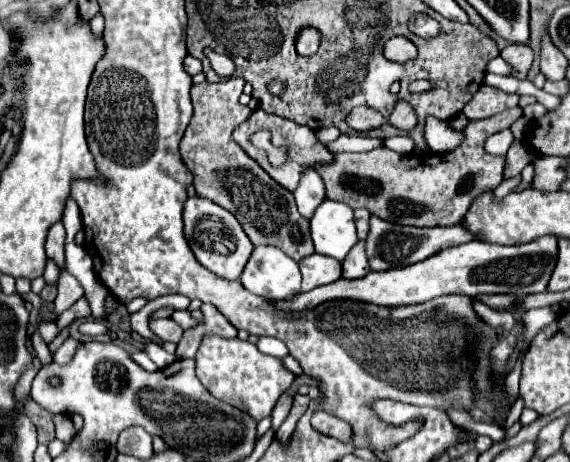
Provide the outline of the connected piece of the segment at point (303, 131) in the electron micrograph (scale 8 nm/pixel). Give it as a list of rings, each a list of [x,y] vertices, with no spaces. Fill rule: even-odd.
[[[258,108],[244,124],[240,124],[240,126],[234,130],[234,140],[236,140],[236,142],[246,150],[246,154],[248,154],[250,158],[254,158],[280,186],[284,186],[284,188],[290,190],[290,192],[296,190],[296,186],[298,186],[298,182],[300,182],[300,174],[302,174],[304,170],[310,170],[310,168],[314,168],[314,166],[318,166],[318,164],[334,162],[334,154],[326,150],[326,146],[316,138],[316,134],[314,134],[308,126],[300,126],[300,124],[296,124],[296,122],[292,122],[292,120],[286,120],[286,118],[280,118],[280,116],[276,116],[276,114],[266,114],[266,112],[260,110],[260,108]],[[258,130],[268,130],[268,132],[272,134],[272,144],[274,144],[274,146],[288,146],[288,148],[290,148],[290,158],[288,158],[286,164],[278,167],[272,166],[272,164],[268,162],[268,156],[266,156],[264,150],[254,150],[254,146],[252,146],[252,142],[250,142],[250,136],[252,136],[254,132],[258,132]]]

